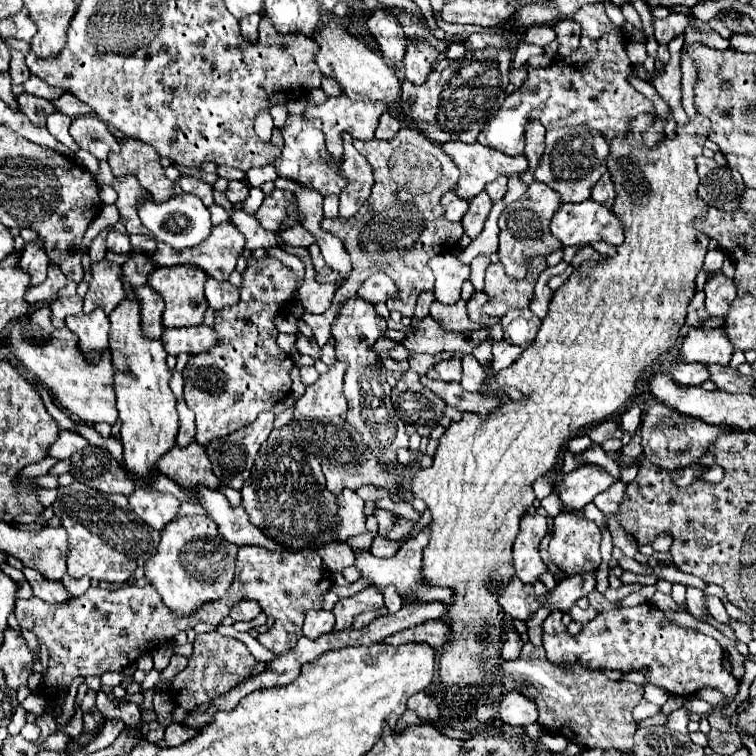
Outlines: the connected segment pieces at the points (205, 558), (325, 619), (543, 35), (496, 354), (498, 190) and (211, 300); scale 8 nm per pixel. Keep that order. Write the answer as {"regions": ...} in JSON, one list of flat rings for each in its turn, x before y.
{"regions":[[[178,517,162,529,158,553,144,565,144,571,164,605,178,617,190,617,204,603,218,601,228,593,234,581,236,553,238,547,226,543,218,531,212,531,208,517]],[[310,611,304,621,304,635,310,639,318,639,324,633,330,633,334,627,332,611]],[[532,25,530,31,526,31,526,35,524,35,524,41,526,41,526,43,530,43,530,45,540,45,540,47,550,45,554,39,556,39,556,33,554,33,554,29,548,27,548,25]],[[496,341,492,345,492,373,498,375,500,369,504,369,512,361,516,361,522,351,524,351,522,347,516,347,516,345,508,343,508,341]],[[504,175,486,185,486,193,490,195,492,201,500,201,506,195,506,191,508,191,508,187,506,187,506,177]],[[206,279,204,289,206,289,208,305,210,305,212,309,216,309,216,311,222,309,222,307,228,307,228,305,234,305,234,303,238,303,238,299,240,299,238,287,234,287,230,281]]]}

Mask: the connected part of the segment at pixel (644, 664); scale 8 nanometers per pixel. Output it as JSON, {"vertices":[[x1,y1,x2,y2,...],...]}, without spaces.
{"vertices":[[642,603,636,607,622,607,622,609,612,609,612,611,604,611,598,613,590,623,586,623,582,627,582,631,576,637,570,637,566,631,566,625,562,623,562,611,552,611,544,623,542,623,542,641,544,641,544,649,546,649,546,657,550,659,550,663,558,665,560,669,572,671,574,665,582,665,586,669,592,671,604,671,604,669,612,669,612,671,642,671,646,681,652,685,658,685,662,689,666,689,672,695,678,697,692,697,696,695,696,691,702,689,718,689,725,697,723,705,714,706,713,711,707,716,707,720,712,729,718,729,722,733,730,733,730,719,724,718,722,709,726,709,731,703,732,699,738,693,738,681,722,667,722,647,718,645,716,639,702,635,698,631,692,629,682,629,678,625,666,625,662,627,662,611,656,609,652,603]]}

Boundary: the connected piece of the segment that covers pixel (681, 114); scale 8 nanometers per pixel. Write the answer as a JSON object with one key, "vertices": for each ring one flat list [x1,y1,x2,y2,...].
{"vertices":[[676,36,669,44,668,49,670,53,670,63,666,63,664,71,660,75,654,77,652,85,656,87,658,95,670,105,670,111,672,111,672,117,676,123,684,125,688,123,688,115,682,107,682,91,680,91,680,79,682,79,681,73,681,49,683,42,680,42,680,36]]}

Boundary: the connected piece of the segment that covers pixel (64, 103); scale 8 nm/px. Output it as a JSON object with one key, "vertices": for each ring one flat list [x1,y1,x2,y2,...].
{"vertices":[[64,93,60,99,56,99,56,101,52,101,54,103,54,107,60,111,60,113,64,113,64,115,68,115,68,117,78,117,78,115,88,115,88,113,92,113,92,109,86,105,86,103,82,103,78,97,74,97,72,93]]}

